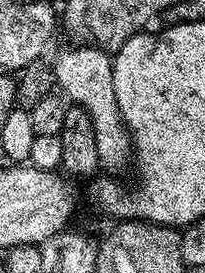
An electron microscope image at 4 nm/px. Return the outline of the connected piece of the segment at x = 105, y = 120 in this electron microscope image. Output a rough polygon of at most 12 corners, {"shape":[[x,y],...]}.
{"shape":[[61,53],[56,88],[95,127],[104,168],[130,164],[131,138],[113,58]]}

